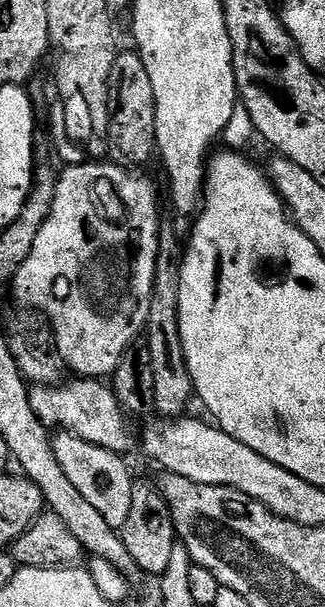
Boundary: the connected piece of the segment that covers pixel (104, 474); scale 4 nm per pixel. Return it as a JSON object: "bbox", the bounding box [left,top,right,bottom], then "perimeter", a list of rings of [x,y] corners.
{"bbox":[52,432,134,528],"perimeter":[[[60,432],[52,438],[52,451],[58,456],[58,464],[62,464],[62,472],[70,479],[70,484],[102,512],[106,524],[122,528],[126,524],[126,516],[130,516],[130,500],[132,499],[132,487],[134,477],[128,471],[125,459],[121,455],[110,452],[101,446],[90,444],[78,436],[67,432]]]}

